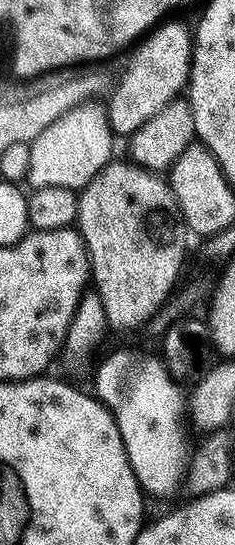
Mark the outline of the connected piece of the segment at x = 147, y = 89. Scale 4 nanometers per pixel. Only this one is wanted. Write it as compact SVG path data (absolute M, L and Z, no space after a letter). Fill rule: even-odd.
M160 23L151 29L146 38L138 41L137 47L130 53L130 55L132 54L130 69L124 74L123 81L120 84L118 81L109 97L106 105L107 117L116 137L130 138L137 130L141 130L141 126L145 126L145 122L149 122L149 118L153 118L153 114L161 114L161 110L165 110L165 106L169 106L173 101L180 99L188 87L193 61L193 32L190 27L187 29L183 24L167 23Z

